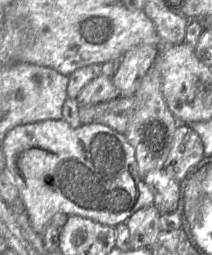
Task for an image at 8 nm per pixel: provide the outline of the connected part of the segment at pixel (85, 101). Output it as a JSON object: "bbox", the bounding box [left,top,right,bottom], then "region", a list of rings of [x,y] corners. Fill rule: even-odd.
{"bbox":[77,74,119,125],"region":[[[100,74],[83,87],[77,97],[81,125],[95,123],[95,109],[98,104],[119,96],[112,78]]]}

